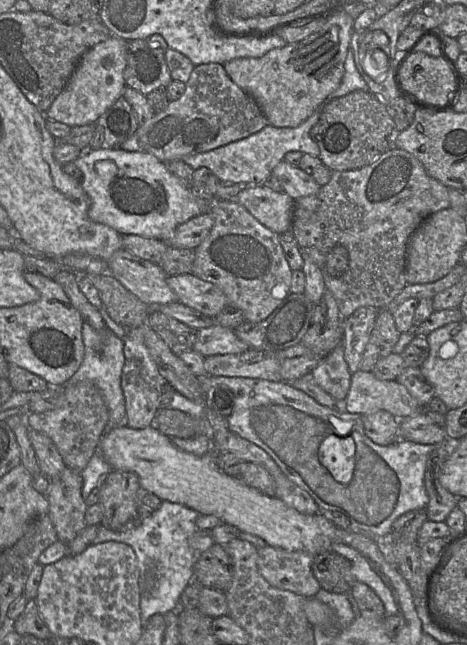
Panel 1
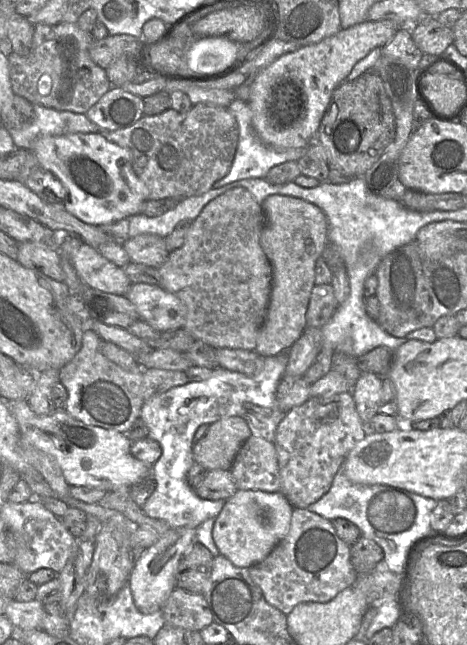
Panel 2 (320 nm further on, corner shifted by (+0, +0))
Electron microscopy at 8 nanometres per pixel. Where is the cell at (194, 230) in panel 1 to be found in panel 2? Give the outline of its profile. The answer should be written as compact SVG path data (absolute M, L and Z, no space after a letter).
M142 234L128 238L122 243L132 263L159 268L168 258L165 238Z

